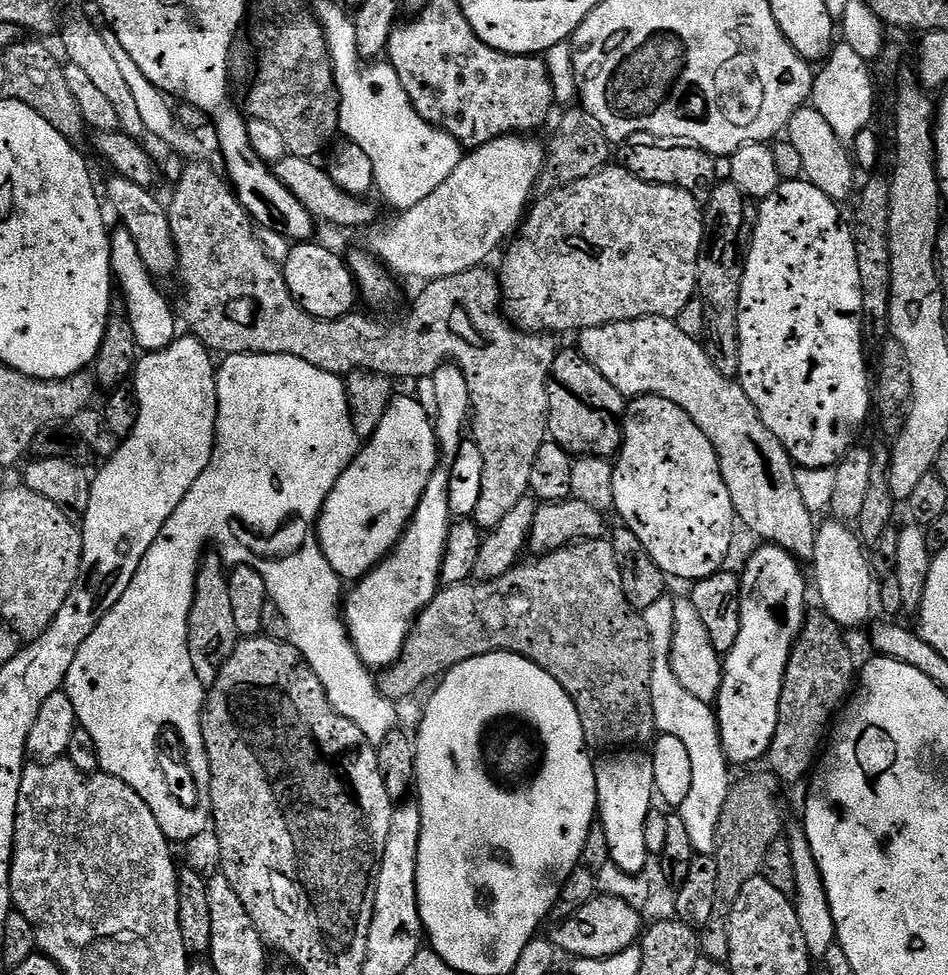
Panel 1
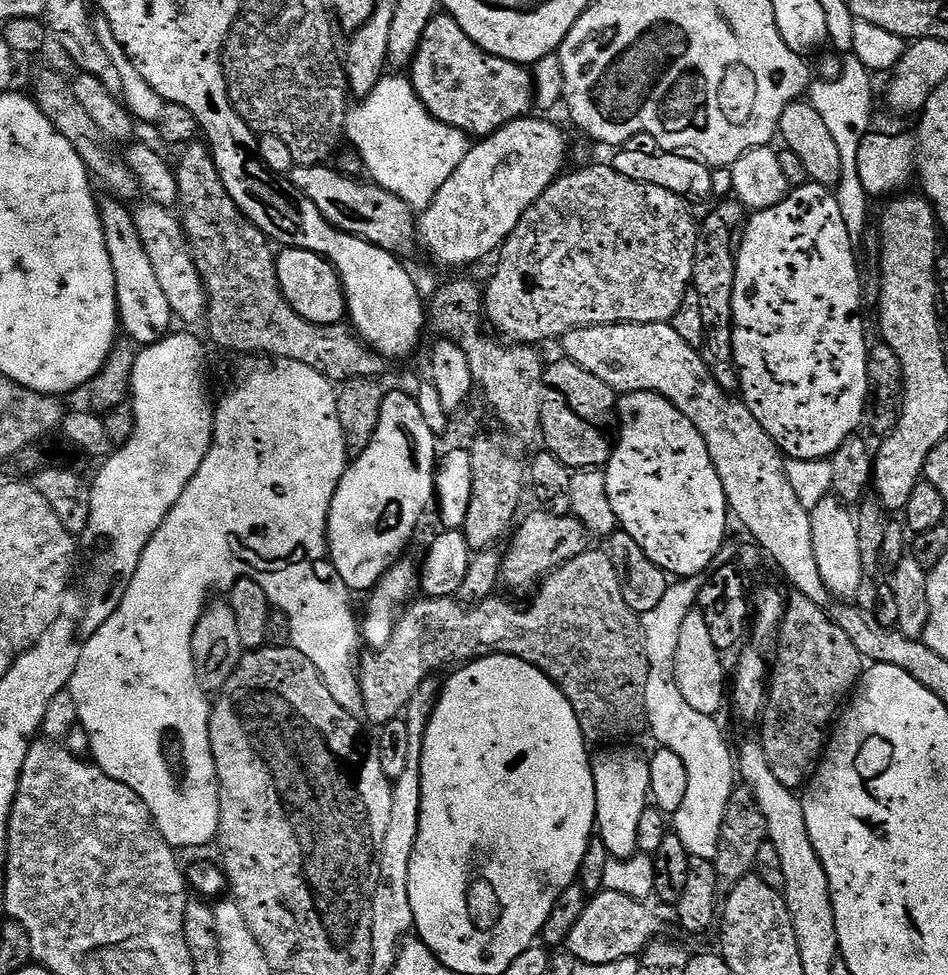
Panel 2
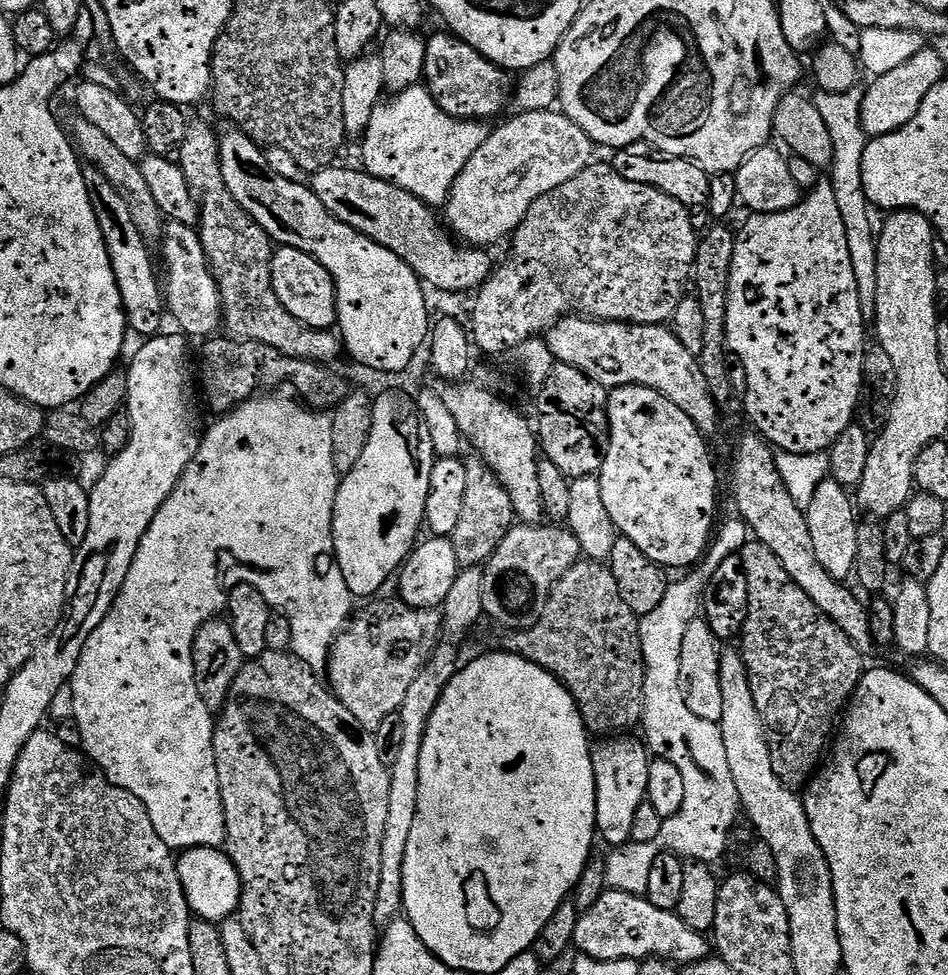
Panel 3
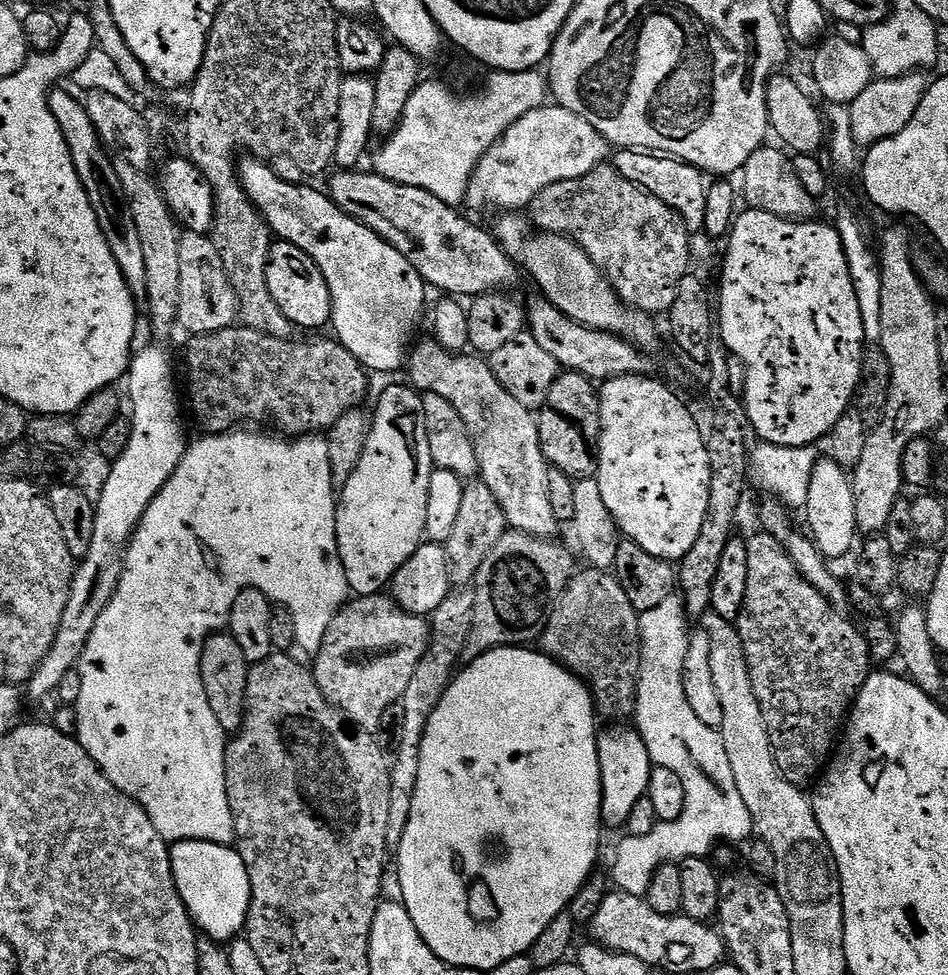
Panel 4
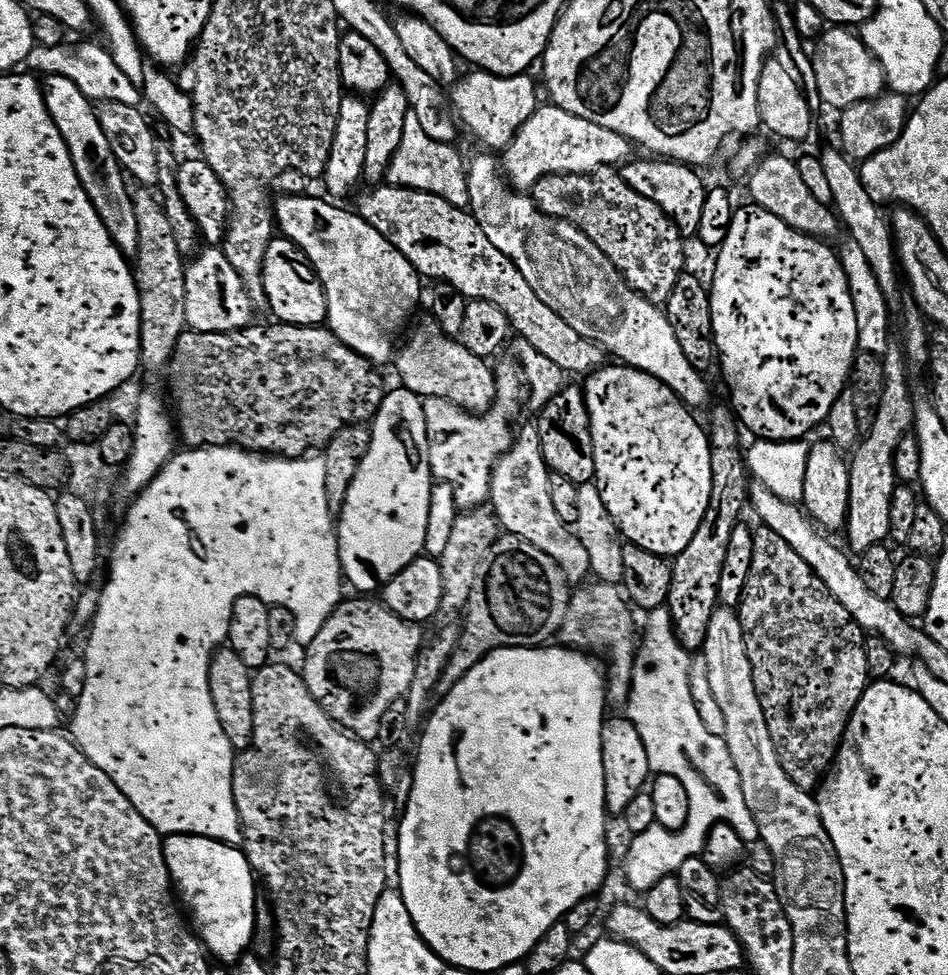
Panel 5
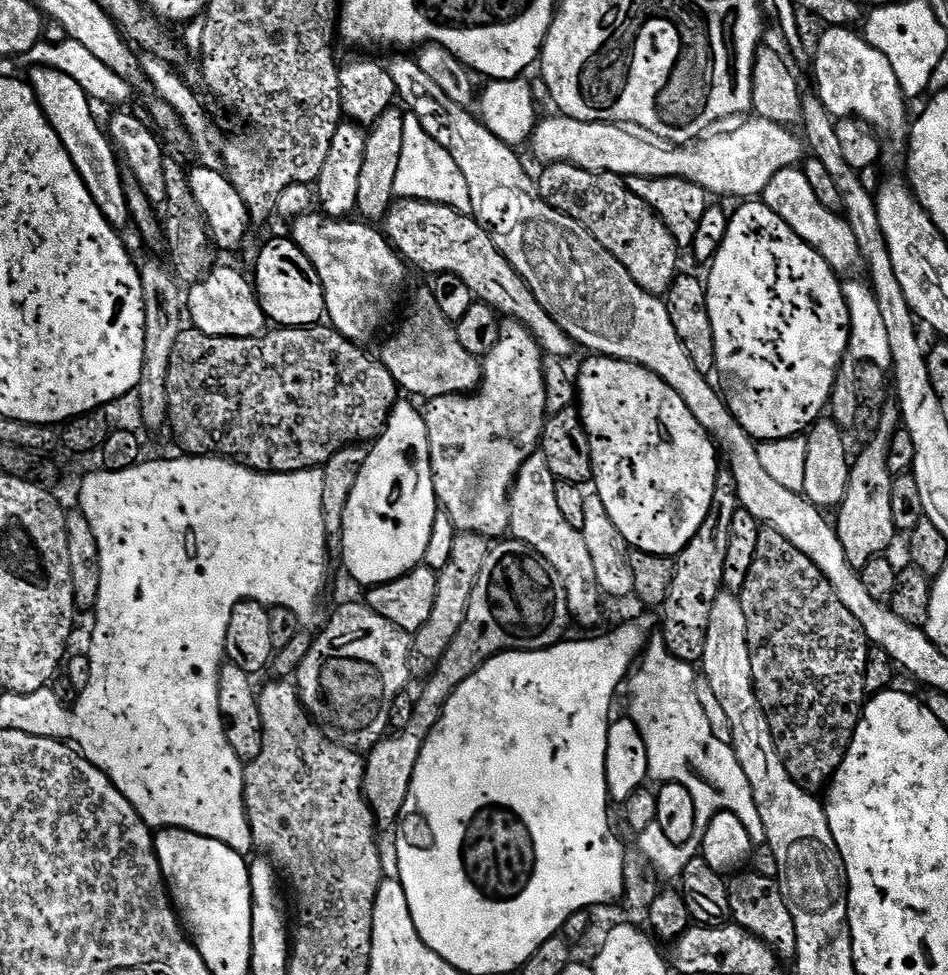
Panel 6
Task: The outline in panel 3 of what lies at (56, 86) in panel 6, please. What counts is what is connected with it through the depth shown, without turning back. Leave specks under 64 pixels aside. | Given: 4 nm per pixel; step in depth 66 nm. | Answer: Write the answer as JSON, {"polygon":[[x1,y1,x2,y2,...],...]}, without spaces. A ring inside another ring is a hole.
{"polygon":[[84,168,86,186,90,194,90,202,94,206,94,214,98,218,98,226,102,230,102,238,106,242,106,250,110,254,110,266,114,270,114,278,118,282,118,294,122,298,124,319,127,327,132,328,140,338,151,338,161,331,160,323,166,320,166,301,158,279,158,268,152,265,150,245,143,240,138,227,130,218,130,209,126,202,118,198,118,190,110,186,106,174,97,168]]}

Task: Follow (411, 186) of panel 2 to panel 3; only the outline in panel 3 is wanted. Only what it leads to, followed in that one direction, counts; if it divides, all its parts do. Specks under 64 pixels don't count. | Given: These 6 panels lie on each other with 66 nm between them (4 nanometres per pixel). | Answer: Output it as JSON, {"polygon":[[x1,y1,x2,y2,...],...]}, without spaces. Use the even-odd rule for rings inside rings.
{"polygon":[[427,87,407,88,395,100,396,104,380,103,370,118,362,137,363,167,373,176,415,192,423,204,443,206,448,202,453,182,468,161,469,153,462,150,475,141,471,127,441,110]]}

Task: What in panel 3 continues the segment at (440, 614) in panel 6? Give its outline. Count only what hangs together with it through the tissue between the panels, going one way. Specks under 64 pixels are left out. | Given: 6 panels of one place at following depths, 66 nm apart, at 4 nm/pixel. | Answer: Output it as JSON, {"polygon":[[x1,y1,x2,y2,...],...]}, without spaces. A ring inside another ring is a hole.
{"polygon":[[483,459,464,460,466,466,466,495,462,515,454,534,450,537,458,562,465,568,479,568,498,550,502,538,517,523,516,511,510,502,510,494,494,474,494,470]]}

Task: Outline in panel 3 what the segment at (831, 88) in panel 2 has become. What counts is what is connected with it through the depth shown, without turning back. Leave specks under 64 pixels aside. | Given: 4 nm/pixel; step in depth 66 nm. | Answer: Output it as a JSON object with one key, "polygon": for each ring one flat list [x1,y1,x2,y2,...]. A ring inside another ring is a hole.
{"polygon":[[859,87,848,92,817,91,814,103,826,130,830,130,830,142,834,146,834,158,830,169,830,183,834,198,838,202,838,211,842,214,842,226,846,226,846,246,850,246,850,263,854,265,854,282,858,282,858,298,862,306,865,321,876,319,874,289,878,287,878,258,876,257,877,229,872,228,870,205,866,190,862,186,862,158,870,137,862,126,863,91]]}

